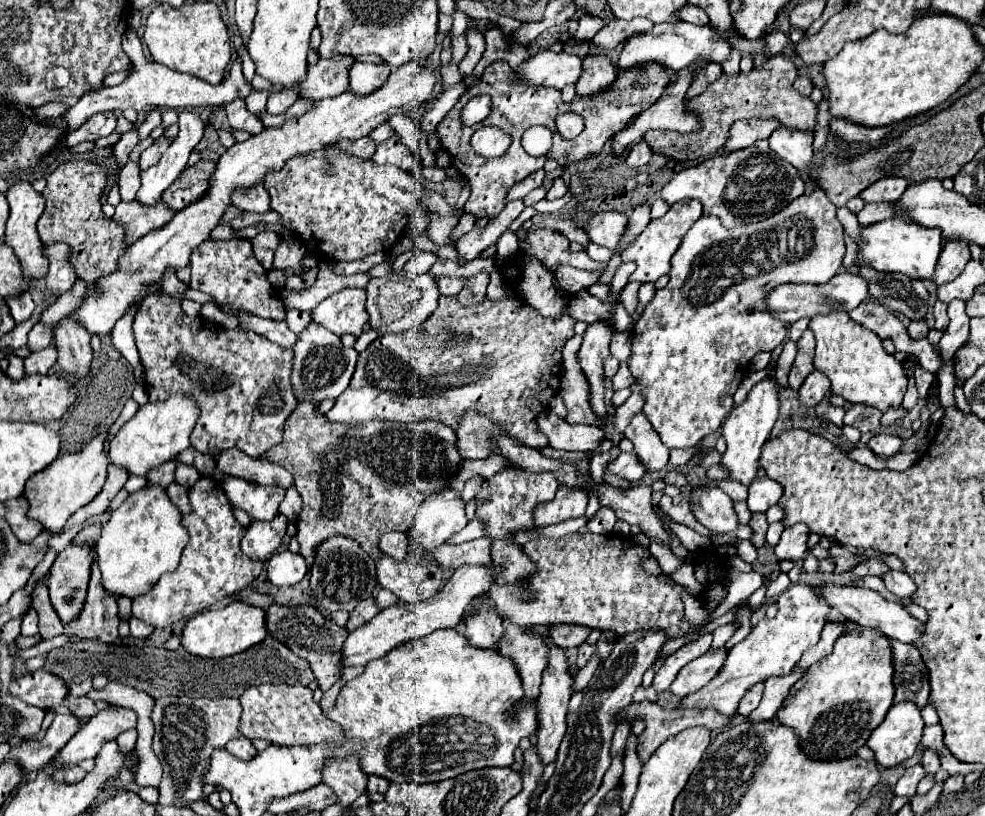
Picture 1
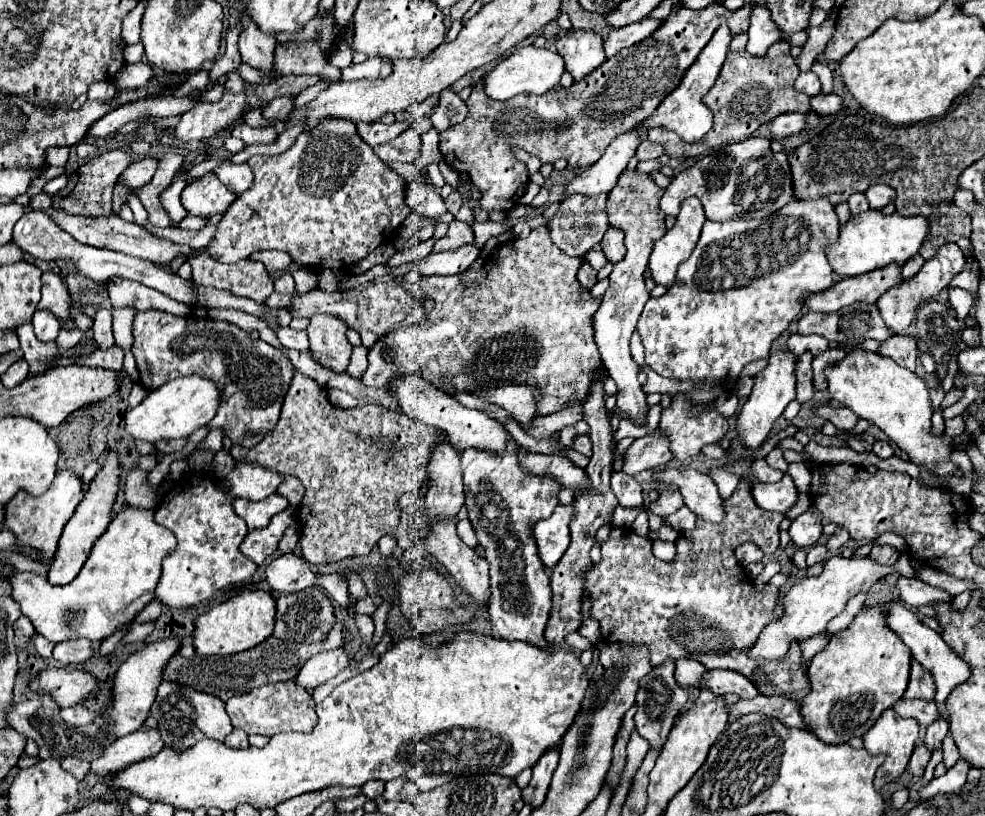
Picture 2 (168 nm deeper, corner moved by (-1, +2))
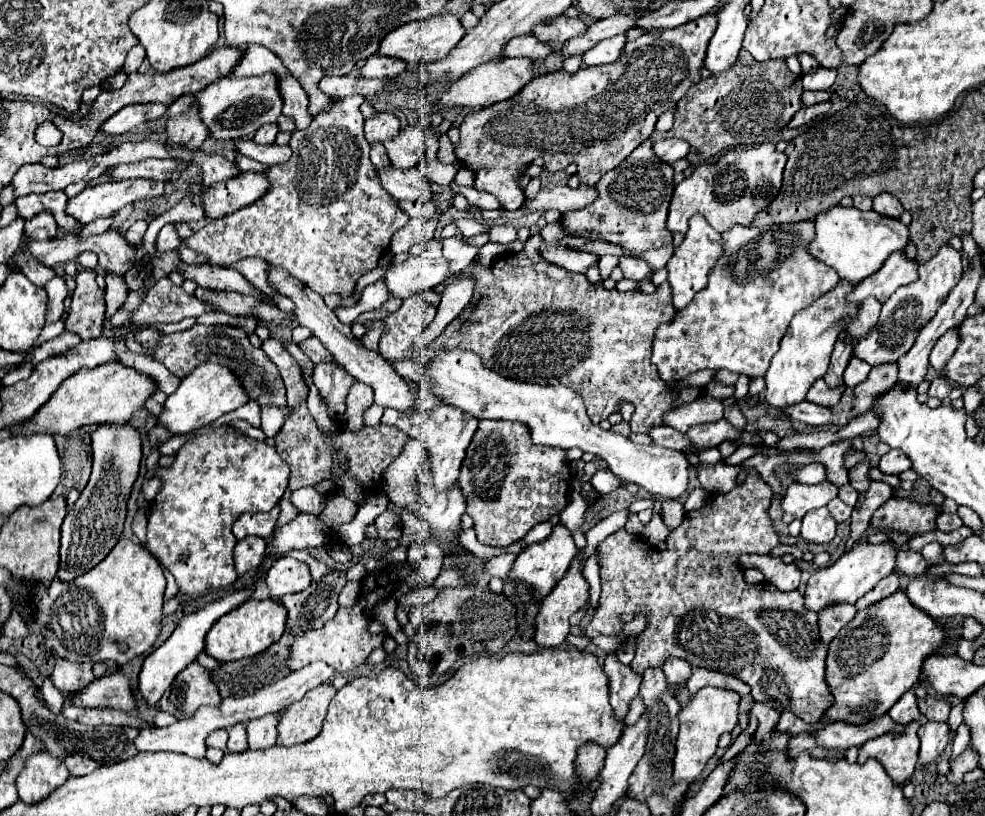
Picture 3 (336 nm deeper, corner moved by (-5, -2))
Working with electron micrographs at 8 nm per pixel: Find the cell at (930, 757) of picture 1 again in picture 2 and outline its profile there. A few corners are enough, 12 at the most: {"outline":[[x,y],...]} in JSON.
{"outline":[[943,716],[927,726],[927,748],[935,750],[949,732]]}

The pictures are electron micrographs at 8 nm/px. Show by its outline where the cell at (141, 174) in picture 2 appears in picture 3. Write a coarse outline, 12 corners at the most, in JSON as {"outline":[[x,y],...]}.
{"outline":[[147,178],[87,186],[69,200],[81,224],[161,196]]}

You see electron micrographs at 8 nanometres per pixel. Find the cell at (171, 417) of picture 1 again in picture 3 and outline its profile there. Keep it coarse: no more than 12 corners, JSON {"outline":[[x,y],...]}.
{"outline":[[207,362],[167,396],[157,426],[187,434],[247,402],[239,380]]}

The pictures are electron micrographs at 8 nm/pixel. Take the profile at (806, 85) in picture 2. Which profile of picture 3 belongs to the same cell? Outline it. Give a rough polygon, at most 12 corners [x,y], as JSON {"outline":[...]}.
{"outline":[[819,68],[803,74],[805,90],[829,90],[835,70]]}

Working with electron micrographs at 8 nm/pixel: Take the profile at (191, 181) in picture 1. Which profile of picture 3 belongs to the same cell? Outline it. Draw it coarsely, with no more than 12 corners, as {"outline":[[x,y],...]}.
{"outline":[[259,172],[213,184],[201,196],[205,218],[219,220],[259,200]]}

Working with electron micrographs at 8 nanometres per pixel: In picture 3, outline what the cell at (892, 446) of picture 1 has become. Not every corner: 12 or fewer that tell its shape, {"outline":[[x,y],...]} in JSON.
{"outline":[[899,450],[881,456],[883,474],[899,474],[911,468],[911,460]]}

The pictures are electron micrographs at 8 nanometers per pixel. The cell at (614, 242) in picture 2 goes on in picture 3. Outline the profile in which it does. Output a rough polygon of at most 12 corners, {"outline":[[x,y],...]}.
{"outline":[[621,256],[619,268],[625,278],[643,280],[649,272],[647,262]]}

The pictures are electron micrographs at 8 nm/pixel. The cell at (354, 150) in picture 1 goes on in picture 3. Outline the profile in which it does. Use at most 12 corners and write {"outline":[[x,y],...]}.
{"outline":[[387,112],[365,120],[365,138],[383,144],[397,136],[399,118]]}

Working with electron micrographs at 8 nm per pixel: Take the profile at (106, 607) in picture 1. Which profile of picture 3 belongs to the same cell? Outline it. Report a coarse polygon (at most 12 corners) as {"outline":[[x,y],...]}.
{"outline":[[57,658],[53,684],[69,696],[93,680],[91,662]]}

